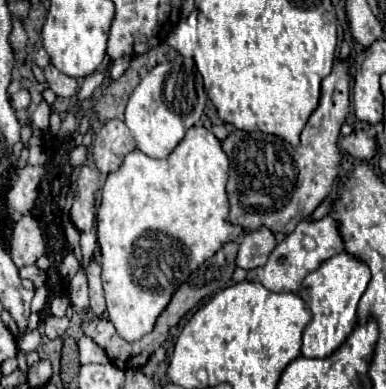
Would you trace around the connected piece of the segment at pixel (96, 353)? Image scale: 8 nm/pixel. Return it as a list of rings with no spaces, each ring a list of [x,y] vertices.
[[[82,336],[78,340],[78,350],[80,350],[80,362],[82,364],[90,364],[90,362],[98,362],[98,364],[108,364],[108,356],[106,352],[90,338],[90,336]]]

